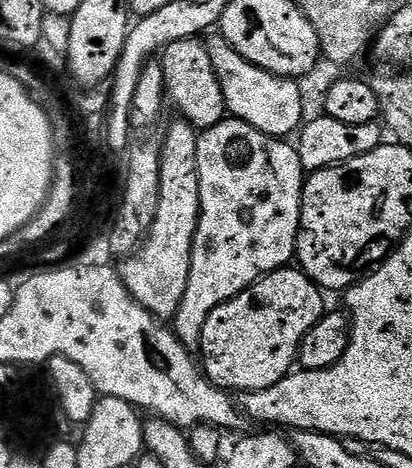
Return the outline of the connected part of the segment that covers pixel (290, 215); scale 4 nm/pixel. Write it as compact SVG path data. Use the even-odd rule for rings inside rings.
M226 118L220 120L215 126L204 129L204 131L198 135L197 202L199 211L197 214L197 229L195 230L195 238L193 239L191 270L187 278L187 294L183 294L183 302L171 321L173 331L177 333L179 342L183 342L185 348L190 350L200 349L201 339L203 338L203 326L207 322L211 310L215 310L223 302L235 298L240 292L250 288L250 286L252 286L255 281L261 279L262 276L266 276L268 272L274 272L275 270L286 267L286 265L294 259L297 250L297 235L299 234L299 226L301 225L301 195L305 189L306 179L307 173L305 167L299 162L297 149L288 139L263 134L259 130L255 130L255 126L251 126L247 122Z

